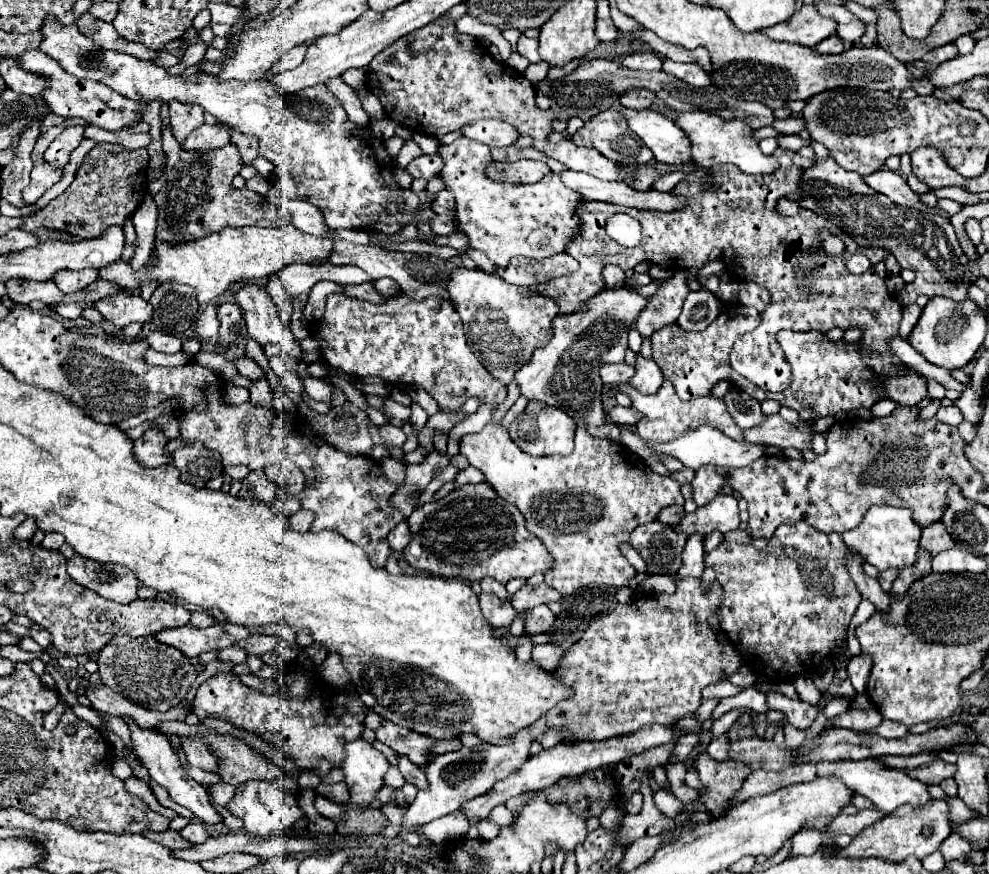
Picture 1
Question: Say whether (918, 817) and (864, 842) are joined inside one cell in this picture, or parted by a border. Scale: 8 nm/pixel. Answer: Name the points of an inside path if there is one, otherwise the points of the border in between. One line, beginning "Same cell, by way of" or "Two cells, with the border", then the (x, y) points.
Same cell, by way of (892, 830)

